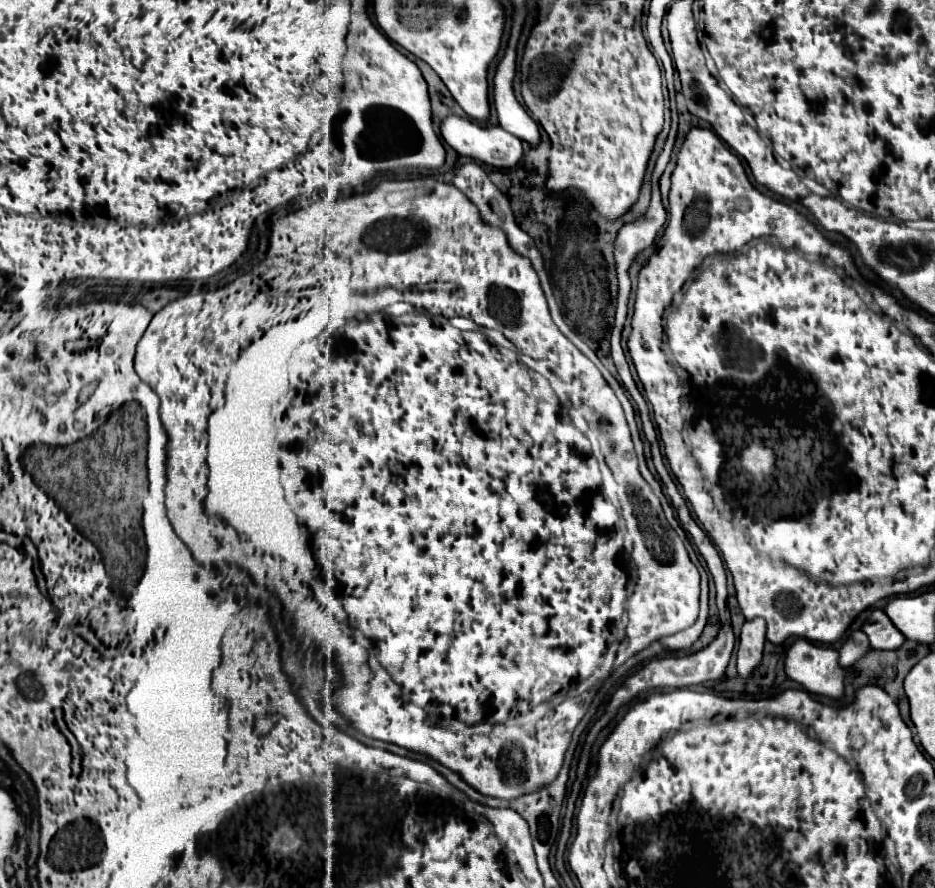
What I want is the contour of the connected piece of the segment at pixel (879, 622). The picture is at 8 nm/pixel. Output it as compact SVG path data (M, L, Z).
M879 609L869 615L867 623L863 625L863 631L867 633L873 649L899 649L907 641L905 635Z

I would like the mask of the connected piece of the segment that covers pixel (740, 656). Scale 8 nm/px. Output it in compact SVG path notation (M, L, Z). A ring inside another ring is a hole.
M753 619L747 621L741 629L739 649L737 649L737 671L739 677L749 679L753 677L755 669L763 661L763 647L765 647L765 621Z

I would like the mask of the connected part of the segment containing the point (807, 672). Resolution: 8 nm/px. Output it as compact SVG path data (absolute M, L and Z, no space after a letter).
M798 638L787 651L785 673L809 693L829 699L845 697L845 669L839 667L837 651Z

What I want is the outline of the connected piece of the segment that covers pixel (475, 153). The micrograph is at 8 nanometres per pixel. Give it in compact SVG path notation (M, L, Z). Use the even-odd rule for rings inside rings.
M449 115L441 123L441 135L461 157L471 157L471 159L477 159L481 163L493 165L497 169L515 167L523 157L523 145L515 135L509 135L501 127L483 127L483 125L475 123L475 121L461 119L457 115Z

